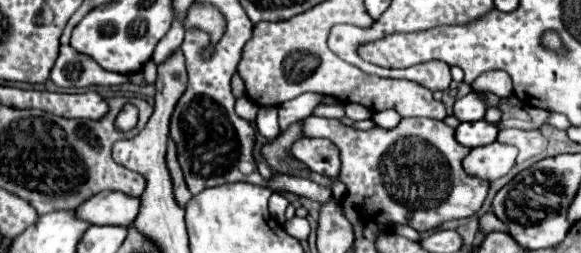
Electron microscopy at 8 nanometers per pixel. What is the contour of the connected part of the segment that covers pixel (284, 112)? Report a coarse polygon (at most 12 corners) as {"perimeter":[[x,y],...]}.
{"perimeter":[[302,94],[278,106],[280,128],[304,120],[320,94]]}

